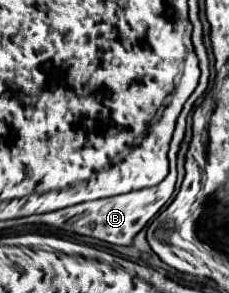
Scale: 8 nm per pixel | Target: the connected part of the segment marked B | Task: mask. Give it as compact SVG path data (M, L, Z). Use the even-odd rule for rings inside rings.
M198 88L190 100L186 102L182 114L178 116L176 122L176 132L172 136L172 144L170 144L170 152L168 152L168 160L170 160L170 172L168 176L156 184L156 188L144 188L140 192L128 192L128 194L120 194L120 196L112 196L112 198L102 198L102 200L92 200L88 204L76 204L70 208L62 208L56 212L46 212L46 214L36 214L30 216L28 222L30 224L48 224L66 232L76 232L82 236L92 236L110 244L120 244L120 246L130 246L134 236L170 202L172 194L174 194L174 186L176 186L176 154L180 150L180 144L184 140L184 130L186 130L186 116L192 110L196 98L204 92L204 88Z

